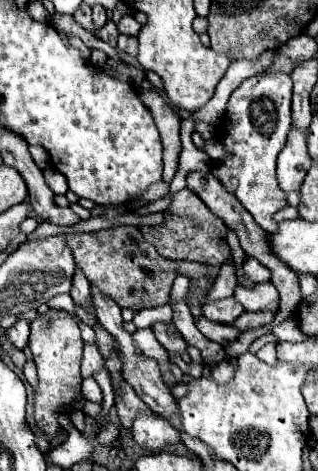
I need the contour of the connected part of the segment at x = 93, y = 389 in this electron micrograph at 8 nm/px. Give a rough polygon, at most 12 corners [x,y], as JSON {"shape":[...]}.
{"shape":[[93,377],[82,380],[86,400],[102,405],[103,394]]}

